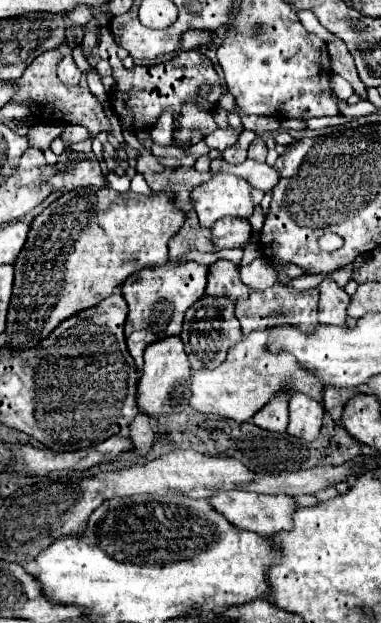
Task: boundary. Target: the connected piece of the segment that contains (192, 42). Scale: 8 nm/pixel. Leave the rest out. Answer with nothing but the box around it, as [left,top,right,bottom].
[183,30,215,50]

